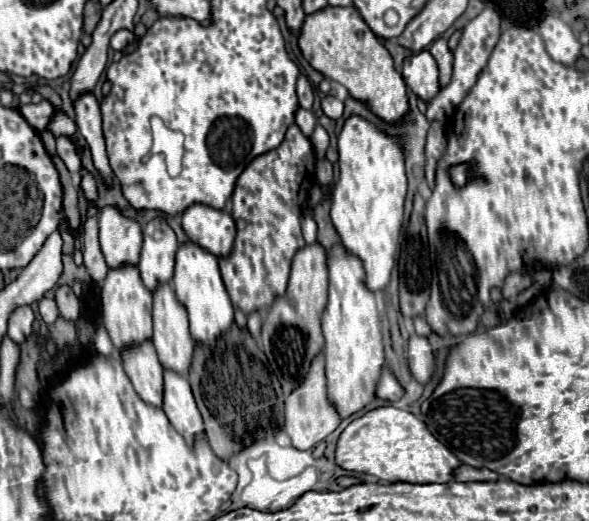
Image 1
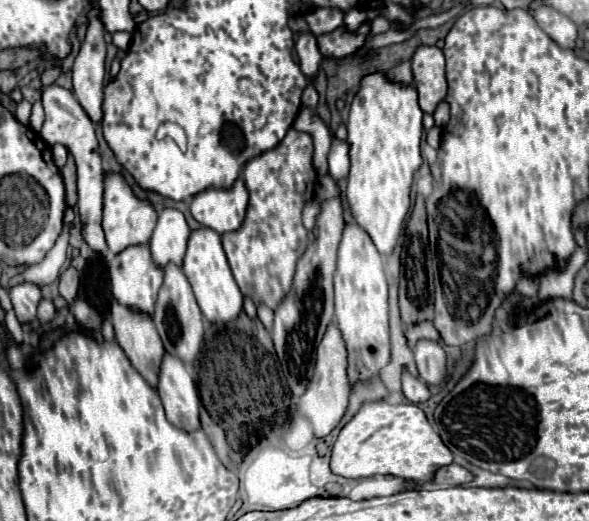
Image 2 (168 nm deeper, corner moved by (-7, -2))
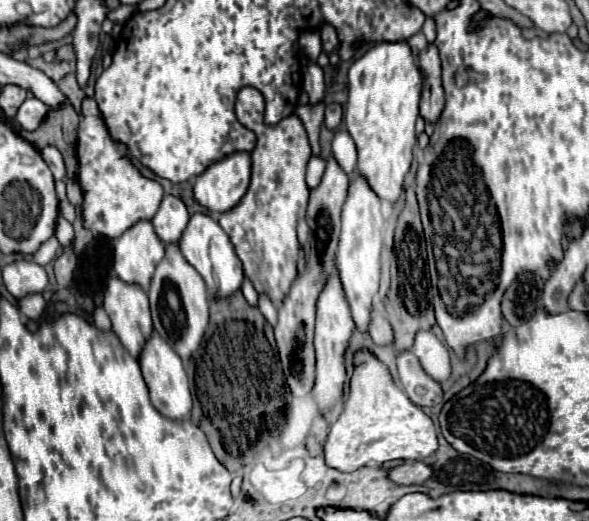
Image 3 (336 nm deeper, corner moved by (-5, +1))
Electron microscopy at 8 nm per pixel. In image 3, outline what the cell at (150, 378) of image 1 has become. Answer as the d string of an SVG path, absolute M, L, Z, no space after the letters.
M110 276L104 290L104 310L112 320L112 330L130 352L138 358L144 342L152 334L147 292L138 284L126 284L118 276Z

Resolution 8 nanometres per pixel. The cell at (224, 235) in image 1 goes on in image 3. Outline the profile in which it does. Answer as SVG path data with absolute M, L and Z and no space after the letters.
M234 152L210 164L194 180L194 198L214 212L234 208L250 184L250 152Z

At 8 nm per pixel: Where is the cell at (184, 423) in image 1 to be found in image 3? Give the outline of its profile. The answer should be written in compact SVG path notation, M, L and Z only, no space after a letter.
M152 332L152 336L142 346L138 362L140 362L142 376L144 376L144 382L148 386L150 400L152 400L154 408L156 410L160 408L160 414L164 414L166 418L172 418L172 420L186 418L192 410L192 396L190 396L188 378L186 378L180 356L166 344L166 340L162 340L162 336L158 336L158 332Z

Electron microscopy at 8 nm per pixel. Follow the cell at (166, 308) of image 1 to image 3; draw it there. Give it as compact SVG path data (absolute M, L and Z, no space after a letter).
M178 244L166 246L166 254L158 262L158 268L152 276L148 296L154 330L178 352L184 362L188 362L192 352L200 346L208 326L208 290L196 268L190 266L182 256Z

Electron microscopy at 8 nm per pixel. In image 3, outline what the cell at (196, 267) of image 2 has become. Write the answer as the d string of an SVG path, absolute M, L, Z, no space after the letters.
M192 214L190 222L180 238L180 250L182 250L184 258L200 272L210 294L214 294L218 298L226 298L240 288L240 284L244 280L242 262L238 260L238 256L234 252L234 244L230 244L230 236L226 236L226 232L222 232L220 224L212 216Z

